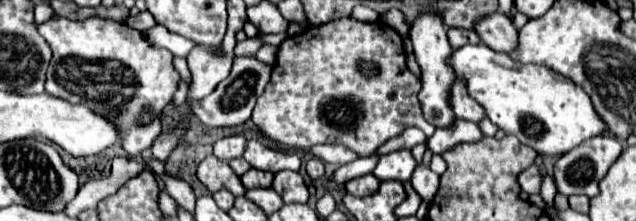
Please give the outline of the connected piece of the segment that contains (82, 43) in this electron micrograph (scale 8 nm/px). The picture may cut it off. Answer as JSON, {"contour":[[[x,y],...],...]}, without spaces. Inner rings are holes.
{"contour":[[[50,18],[44,24],[38,26],[38,32],[42,38],[50,44],[54,56],[48,66],[46,76],[46,92],[54,98],[64,98],[72,104],[82,104],[92,108],[92,112],[100,114],[102,118],[108,118],[112,126],[116,126],[120,134],[120,146],[128,156],[140,156],[142,150],[150,148],[152,142],[162,134],[162,122],[160,114],[164,106],[172,100],[174,92],[178,90],[180,74],[172,66],[172,54],[166,48],[156,48],[146,42],[142,32],[130,28],[124,22],[108,20],[108,18],[88,18],[82,22],[68,20],[68,18]],[[146,106],[156,114],[152,122],[142,124],[140,116],[144,114]]]}

